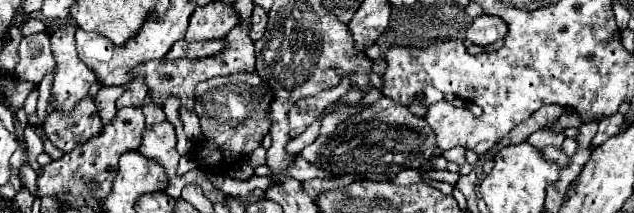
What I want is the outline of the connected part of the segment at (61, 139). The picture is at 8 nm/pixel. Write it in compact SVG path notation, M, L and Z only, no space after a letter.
M85 96L71 112L51 112L43 126L47 138L59 150L73 150L79 142L87 142L103 130L97 106L91 96Z

